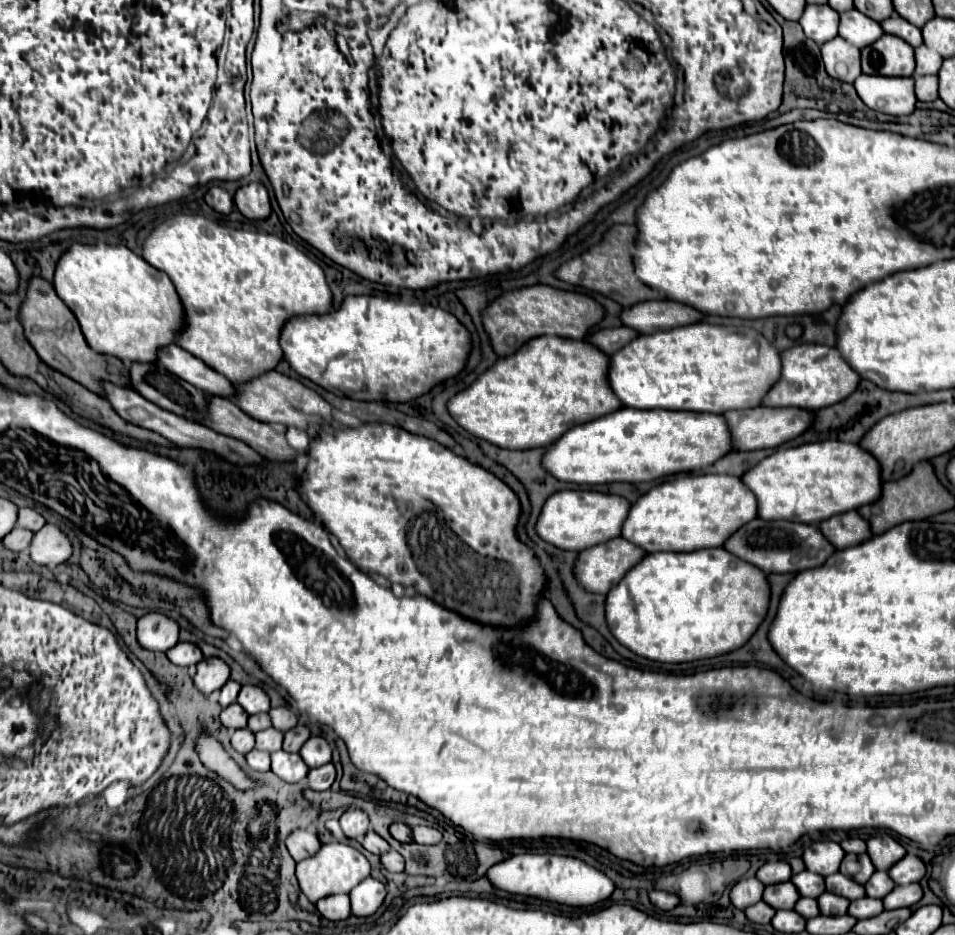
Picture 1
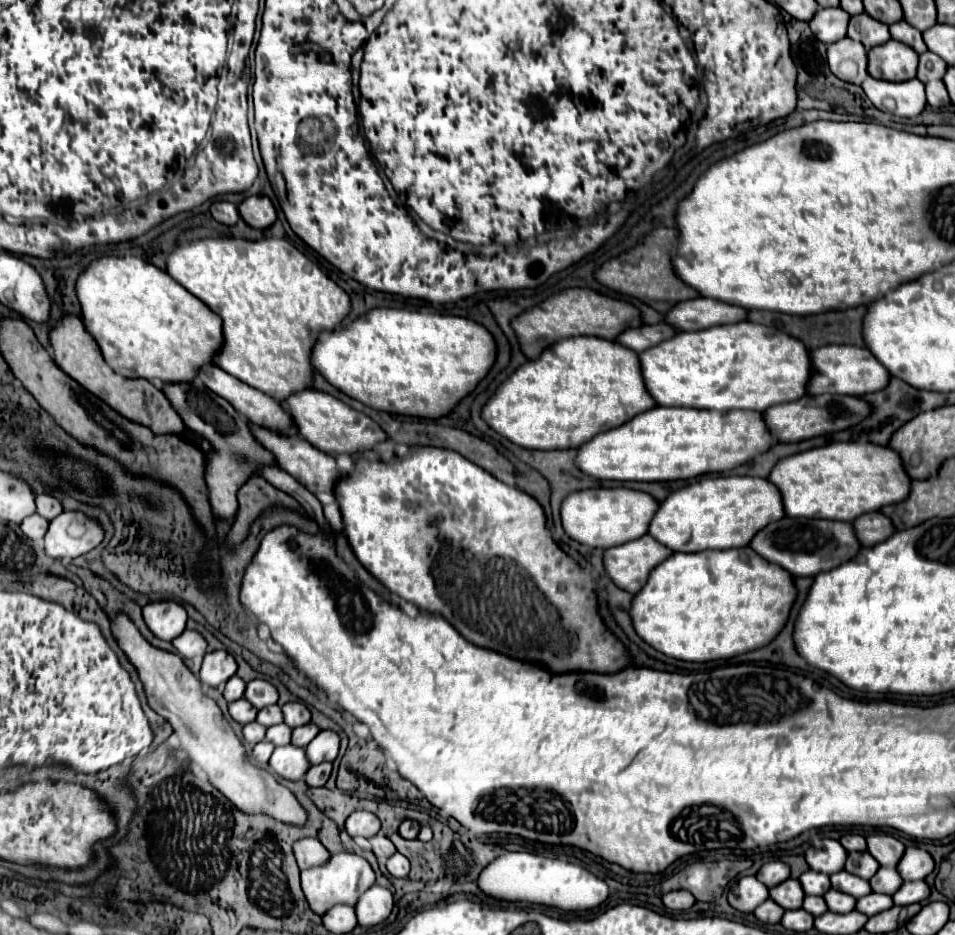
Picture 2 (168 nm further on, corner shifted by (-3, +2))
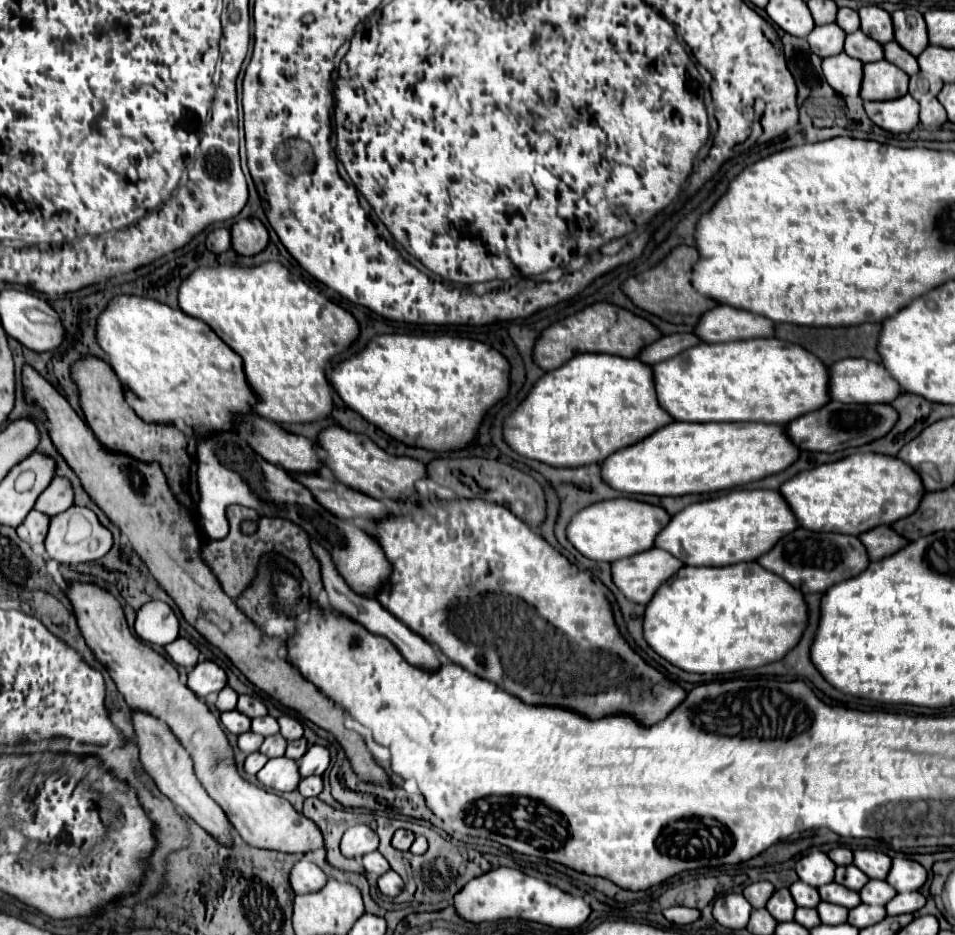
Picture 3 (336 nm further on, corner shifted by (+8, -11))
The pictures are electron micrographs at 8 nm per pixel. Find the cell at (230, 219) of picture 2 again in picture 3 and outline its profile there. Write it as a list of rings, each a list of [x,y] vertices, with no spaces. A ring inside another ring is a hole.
[[[219,227],[219,229],[213,229],[207,239],[207,249],[213,251],[213,253],[225,253],[229,247],[231,247],[231,235],[225,227]]]

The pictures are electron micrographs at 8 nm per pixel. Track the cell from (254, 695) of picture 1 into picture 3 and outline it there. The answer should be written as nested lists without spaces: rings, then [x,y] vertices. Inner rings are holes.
[[[239,695],[237,711],[245,713],[245,715],[247,715],[247,717],[251,717],[251,719],[267,715],[267,707],[265,707],[259,699],[255,699],[255,697],[251,697],[251,695]]]

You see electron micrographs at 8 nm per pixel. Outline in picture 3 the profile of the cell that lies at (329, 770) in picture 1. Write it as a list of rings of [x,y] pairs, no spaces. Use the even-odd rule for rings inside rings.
[[[305,777],[299,781],[297,789],[303,797],[317,797],[323,791],[323,781],[321,777]]]

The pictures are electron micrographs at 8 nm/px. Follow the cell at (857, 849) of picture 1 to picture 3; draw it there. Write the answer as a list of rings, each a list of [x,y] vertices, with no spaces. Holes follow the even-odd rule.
[[[835,847],[835,849],[831,849],[831,851],[829,851],[829,857],[831,857],[837,865],[849,865],[849,863],[853,863],[853,853],[851,853],[851,849],[847,849],[847,847]]]

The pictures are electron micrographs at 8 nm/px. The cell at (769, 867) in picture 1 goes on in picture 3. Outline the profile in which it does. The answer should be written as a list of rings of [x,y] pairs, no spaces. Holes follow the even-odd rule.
[[[757,881],[757,883],[751,883],[749,887],[745,887],[743,895],[747,897],[747,901],[751,901],[753,909],[761,909],[761,907],[765,907],[765,903],[773,895],[773,891],[775,891],[775,887],[769,881]]]

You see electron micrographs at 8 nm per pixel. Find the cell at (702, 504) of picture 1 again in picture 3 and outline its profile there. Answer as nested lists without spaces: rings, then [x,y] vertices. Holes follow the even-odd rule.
[[[733,489],[715,499],[691,503],[675,513],[669,525],[655,537],[655,547],[669,551],[683,561],[683,565],[723,567],[739,561],[755,561],[759,553],[767,553],[783,533],[789,533],[795,527],[779,491]]]

